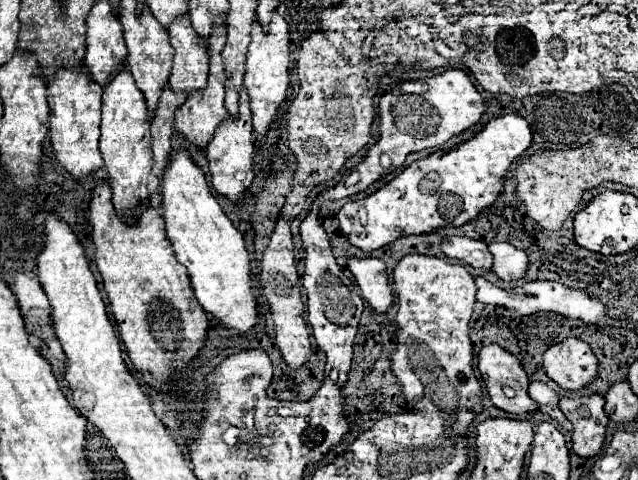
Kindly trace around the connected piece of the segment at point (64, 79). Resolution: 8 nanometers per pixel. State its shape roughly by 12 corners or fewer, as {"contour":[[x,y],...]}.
{"contour":[[82,70],[48,80],[50,138],[76,180],[102,168],[102,88]]}

